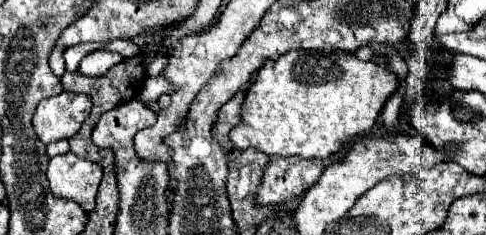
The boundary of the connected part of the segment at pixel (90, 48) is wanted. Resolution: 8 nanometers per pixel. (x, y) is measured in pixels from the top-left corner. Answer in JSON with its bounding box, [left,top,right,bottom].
[64,42,103,72]

